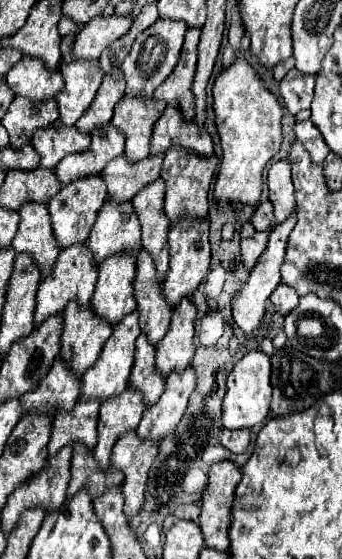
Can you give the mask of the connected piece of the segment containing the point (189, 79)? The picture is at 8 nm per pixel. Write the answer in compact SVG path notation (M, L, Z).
M189 27L185 33L183 49L177 67L173 73L155 89L155 99L163 99L167 103L179 101L181 111L185 113L187 119L195 117L195 95L191 91L193 85L193 75L197 69L197 45L199 45L199 27Z

